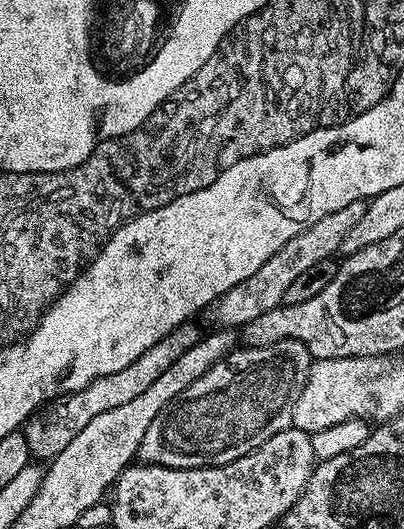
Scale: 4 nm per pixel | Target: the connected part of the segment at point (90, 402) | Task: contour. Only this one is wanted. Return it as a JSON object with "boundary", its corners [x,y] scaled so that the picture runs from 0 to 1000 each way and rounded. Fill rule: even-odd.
{"boundary":[[[470,607],[443,614],[413,637],[403,637],[391,648],[374,652],[374,660],[364,660],[349,675],[324,682],[324,690],[314,690],[314,698],[295,698],[295,705],[245,713],[193,739],[153,743],[139,754],[126,754],[104,769],[92,771],[57,809],[74,862],[84,870],[129,871],[139,860],[156,856],[156,849],[166,849],[166,841],[176,841],[176,832],[233,788],[245,788],[245,781],[265,781],[265,773],[285,773],[292,766],[314,766],[314,758],[344,750],[344,743],[364,743],[364,733],[379,722],[394,720],[399,707],[446,671],[463,667],[463,660],[473,660],[473,652],[488,648],[493,624],[488,626],[483,612],[485,609]]]}

